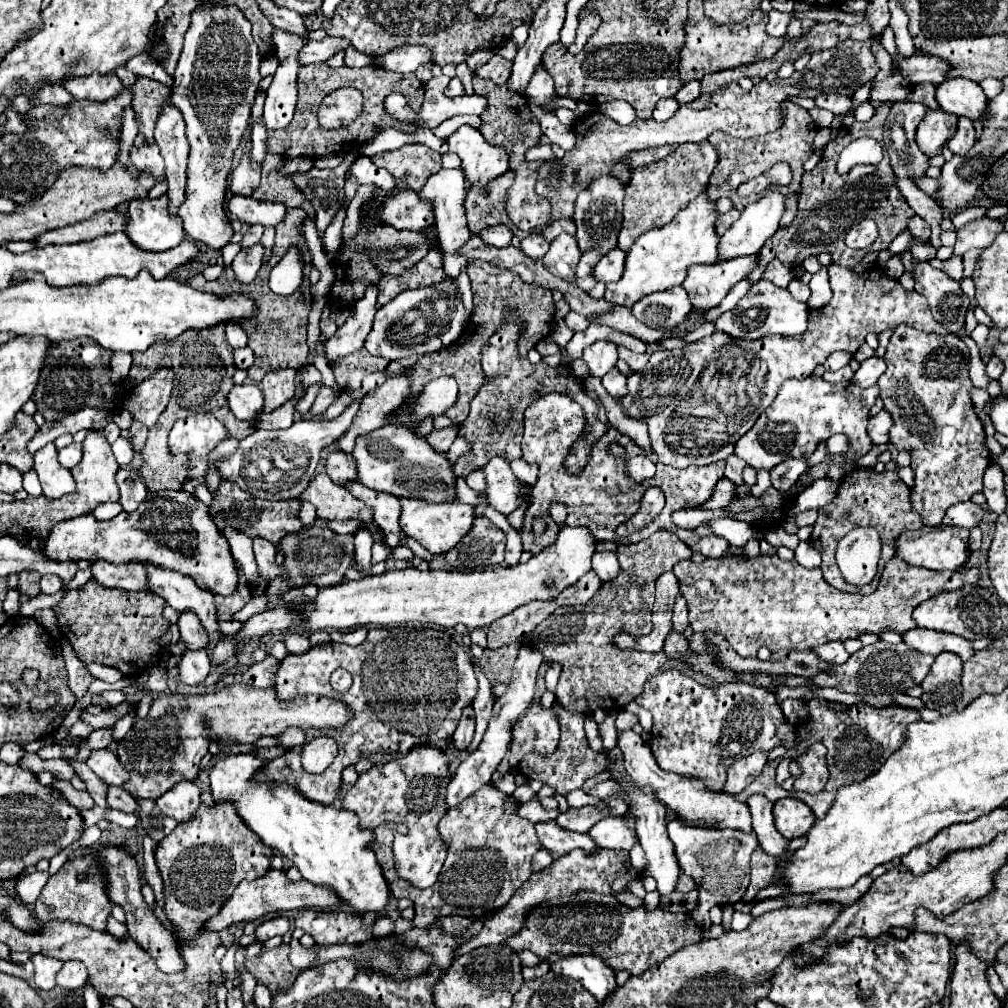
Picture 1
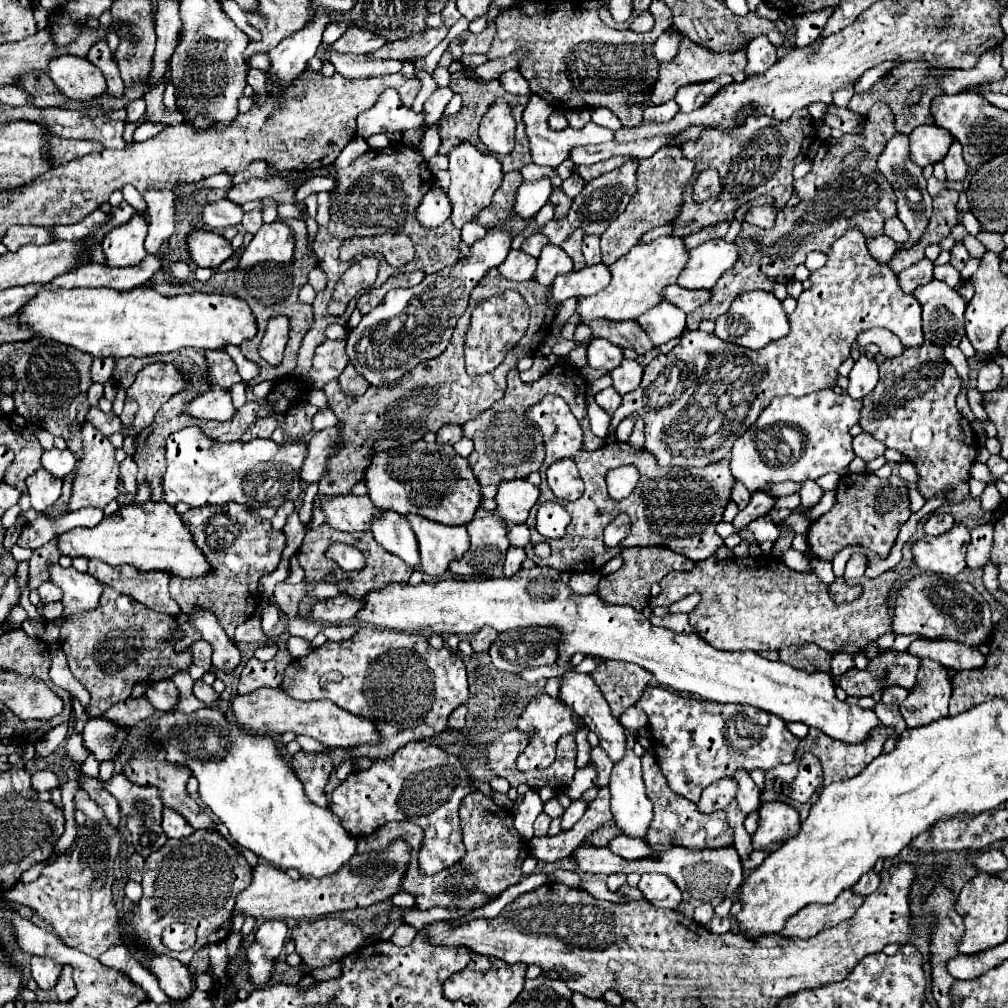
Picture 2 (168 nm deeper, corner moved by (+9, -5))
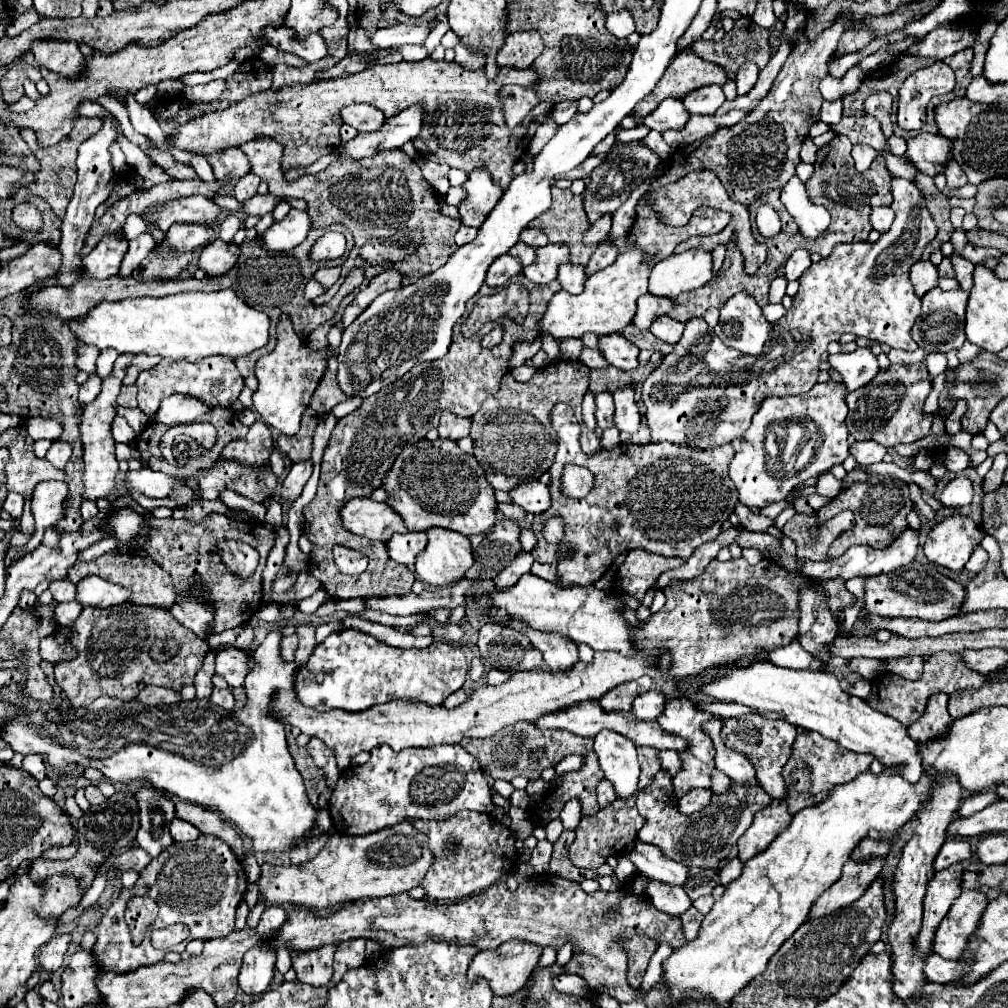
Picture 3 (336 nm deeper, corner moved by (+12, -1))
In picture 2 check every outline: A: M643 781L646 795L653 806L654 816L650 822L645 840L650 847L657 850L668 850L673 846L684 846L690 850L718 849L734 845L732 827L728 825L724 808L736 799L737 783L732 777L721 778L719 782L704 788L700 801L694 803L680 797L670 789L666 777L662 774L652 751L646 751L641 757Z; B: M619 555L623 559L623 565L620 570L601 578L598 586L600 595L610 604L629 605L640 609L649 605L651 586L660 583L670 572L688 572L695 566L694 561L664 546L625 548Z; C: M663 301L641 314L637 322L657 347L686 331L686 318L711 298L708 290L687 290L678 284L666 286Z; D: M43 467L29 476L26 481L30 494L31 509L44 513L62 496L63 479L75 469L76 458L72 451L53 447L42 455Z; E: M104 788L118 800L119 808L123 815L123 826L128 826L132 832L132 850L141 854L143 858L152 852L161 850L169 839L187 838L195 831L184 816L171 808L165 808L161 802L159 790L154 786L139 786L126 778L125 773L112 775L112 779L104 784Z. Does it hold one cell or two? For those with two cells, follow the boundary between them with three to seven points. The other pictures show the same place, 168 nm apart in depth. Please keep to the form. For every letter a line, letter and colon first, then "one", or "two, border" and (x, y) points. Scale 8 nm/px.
A: two, border (696, 803), (696, 807), (702, 813), (723, 809)
B: one
C: two, border (663, 301), (670, 301), (687, 314)
D: two, border (43, 468), (53, 475), (62, 479)
E: two, border (164, 806), (162, 808), (160, 824), (168, 839)

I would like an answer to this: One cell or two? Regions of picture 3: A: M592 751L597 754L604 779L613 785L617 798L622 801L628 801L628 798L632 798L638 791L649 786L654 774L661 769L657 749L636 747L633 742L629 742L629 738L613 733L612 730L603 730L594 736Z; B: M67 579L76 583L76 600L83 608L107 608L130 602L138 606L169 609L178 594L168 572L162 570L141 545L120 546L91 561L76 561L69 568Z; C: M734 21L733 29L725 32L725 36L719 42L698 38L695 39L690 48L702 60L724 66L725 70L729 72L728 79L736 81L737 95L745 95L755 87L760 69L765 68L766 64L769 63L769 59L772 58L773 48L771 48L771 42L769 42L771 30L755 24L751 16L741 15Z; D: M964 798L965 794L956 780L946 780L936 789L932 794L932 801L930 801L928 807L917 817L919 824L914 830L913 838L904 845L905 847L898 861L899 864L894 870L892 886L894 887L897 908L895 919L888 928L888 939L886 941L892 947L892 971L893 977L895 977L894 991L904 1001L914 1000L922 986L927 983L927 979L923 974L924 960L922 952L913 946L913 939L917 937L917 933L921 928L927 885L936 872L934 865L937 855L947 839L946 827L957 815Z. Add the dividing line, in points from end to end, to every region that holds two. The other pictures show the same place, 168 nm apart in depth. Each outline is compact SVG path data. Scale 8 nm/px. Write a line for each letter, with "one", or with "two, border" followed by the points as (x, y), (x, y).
A: two, border (636, 747), (635, 750), (639, 764), (638, 790)
B: two, border (76, 583), (87, 574), (95, 574), (127, 589), (130, 601)
C: two, border (759, 69), (752, 60), (747, 60), (738, 68), (734, 79)
D: one

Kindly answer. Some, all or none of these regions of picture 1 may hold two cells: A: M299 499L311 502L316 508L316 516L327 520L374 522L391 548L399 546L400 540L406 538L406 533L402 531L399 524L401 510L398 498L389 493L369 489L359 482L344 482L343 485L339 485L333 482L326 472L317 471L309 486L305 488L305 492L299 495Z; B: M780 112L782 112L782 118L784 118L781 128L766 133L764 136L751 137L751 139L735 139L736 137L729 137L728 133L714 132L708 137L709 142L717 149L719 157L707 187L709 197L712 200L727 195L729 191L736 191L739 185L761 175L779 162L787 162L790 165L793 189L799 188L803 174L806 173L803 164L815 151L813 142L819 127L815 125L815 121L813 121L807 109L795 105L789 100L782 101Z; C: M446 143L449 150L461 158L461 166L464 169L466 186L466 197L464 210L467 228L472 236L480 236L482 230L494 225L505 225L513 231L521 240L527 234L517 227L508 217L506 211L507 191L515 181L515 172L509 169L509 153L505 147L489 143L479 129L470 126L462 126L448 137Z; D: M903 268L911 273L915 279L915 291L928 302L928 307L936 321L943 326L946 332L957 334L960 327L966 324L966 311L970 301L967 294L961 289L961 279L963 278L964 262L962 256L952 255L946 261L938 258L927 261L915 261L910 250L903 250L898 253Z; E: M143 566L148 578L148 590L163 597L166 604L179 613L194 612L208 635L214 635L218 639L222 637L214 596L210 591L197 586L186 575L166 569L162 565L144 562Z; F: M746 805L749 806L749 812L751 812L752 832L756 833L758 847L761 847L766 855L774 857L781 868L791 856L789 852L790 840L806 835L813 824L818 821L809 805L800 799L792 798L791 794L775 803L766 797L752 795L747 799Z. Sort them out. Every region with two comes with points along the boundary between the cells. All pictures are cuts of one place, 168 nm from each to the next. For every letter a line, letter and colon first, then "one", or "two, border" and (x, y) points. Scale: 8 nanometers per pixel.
A: two, border (343, 484), (356, 498), (362, 500), (373, 511), (372, 519), (374, 521)
B: one
C: two, border (510, 170), (495, 176), (486, 186), (482, 186), (477, 182), (467, 184)
D: two, border (927, 262), (943, 270), (959, 282)
E: one
F: two, border (774, 803), (771, 810), (773, 824), (789, 840)

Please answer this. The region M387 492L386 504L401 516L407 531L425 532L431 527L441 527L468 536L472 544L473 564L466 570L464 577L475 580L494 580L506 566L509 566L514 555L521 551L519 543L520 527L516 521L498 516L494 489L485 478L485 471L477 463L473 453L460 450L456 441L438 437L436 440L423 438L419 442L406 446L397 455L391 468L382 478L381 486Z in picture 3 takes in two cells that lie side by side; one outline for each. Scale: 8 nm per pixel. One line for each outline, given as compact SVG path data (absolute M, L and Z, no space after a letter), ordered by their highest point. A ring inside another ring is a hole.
M438 437L436 440L423 438L419 442L406 446L397 455L391 468L382 478L381 486L387 492L386 504L401 516L407 531L425 532L431 527L441 527L464 536L488 533L497 519L497 503L494 498L494 489L485 478L485 471L477 463L473 453L460 450L456 441Z
M497 516L493 528L488 533L469 537L473 550L473 564L464 577L475 580L494 580L514 555L521 551L519 543L520 527L516 521Z

